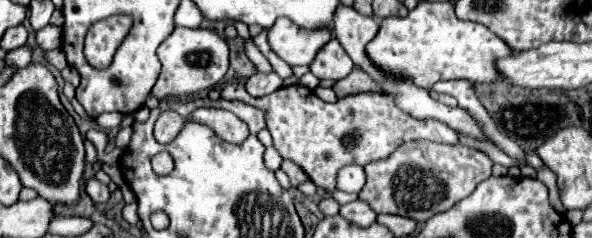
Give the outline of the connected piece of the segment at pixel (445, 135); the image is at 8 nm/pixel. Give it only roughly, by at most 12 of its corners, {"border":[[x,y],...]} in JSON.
{"border":[[297,84],[253,98],[273,146],[317,188],[347,164],[367,166],[407,140],[457,144],[439,120],[417,120],[393,96],[327,104]]}

